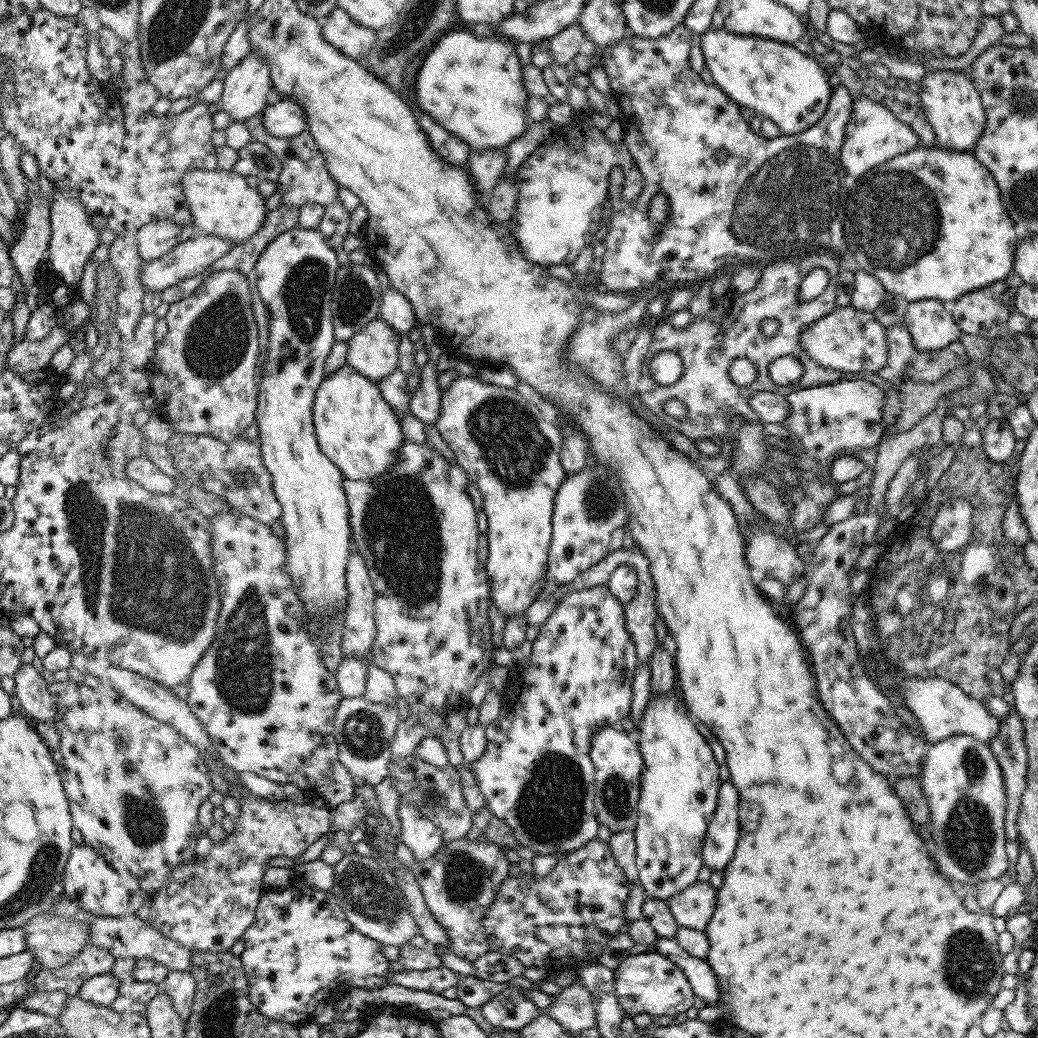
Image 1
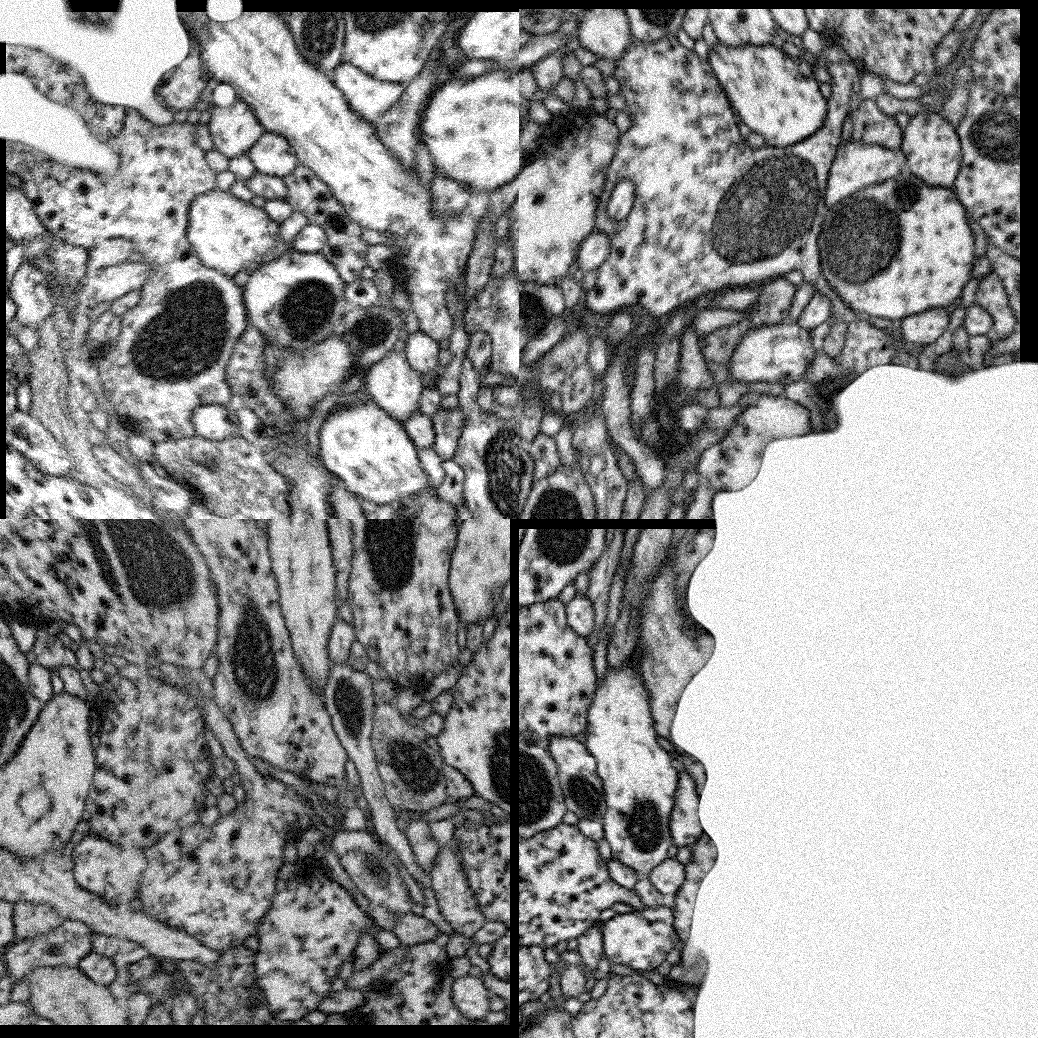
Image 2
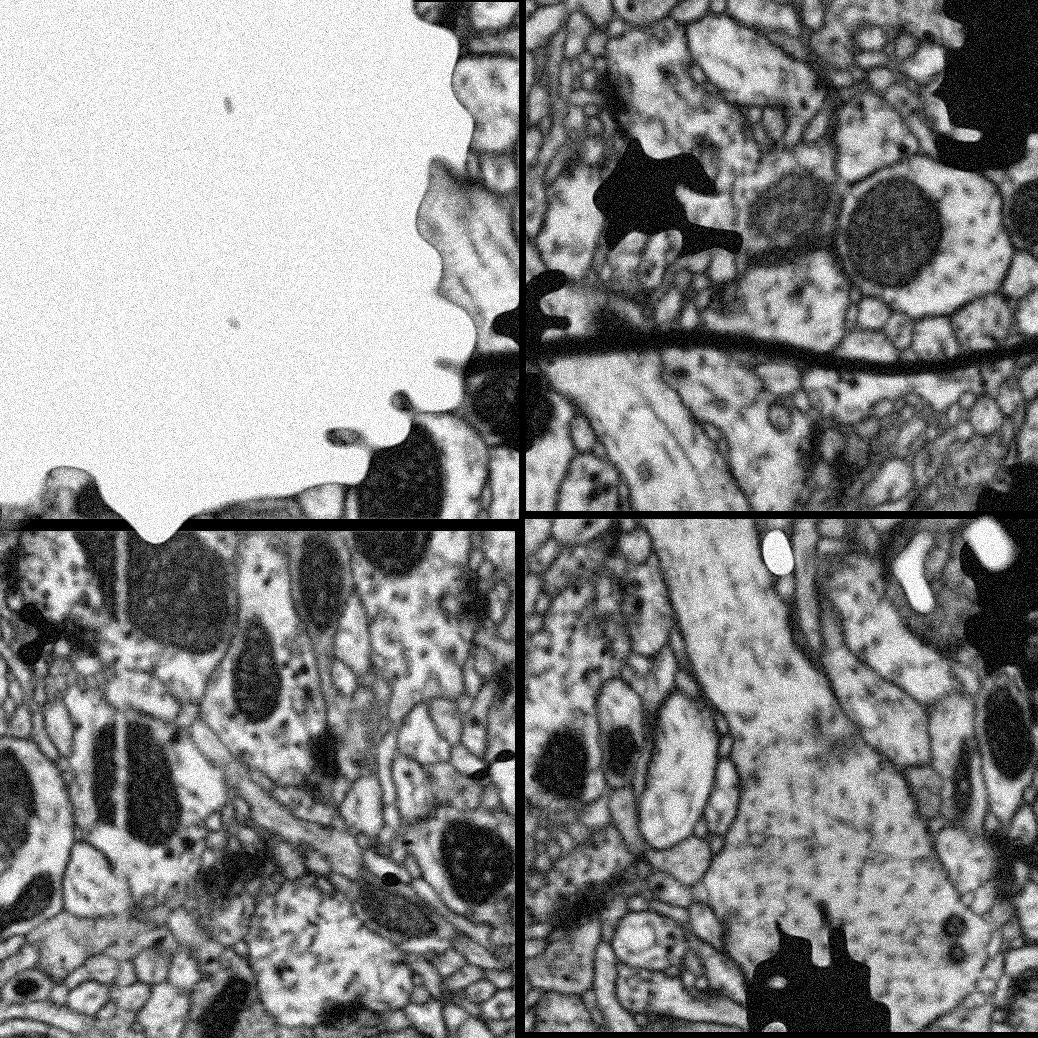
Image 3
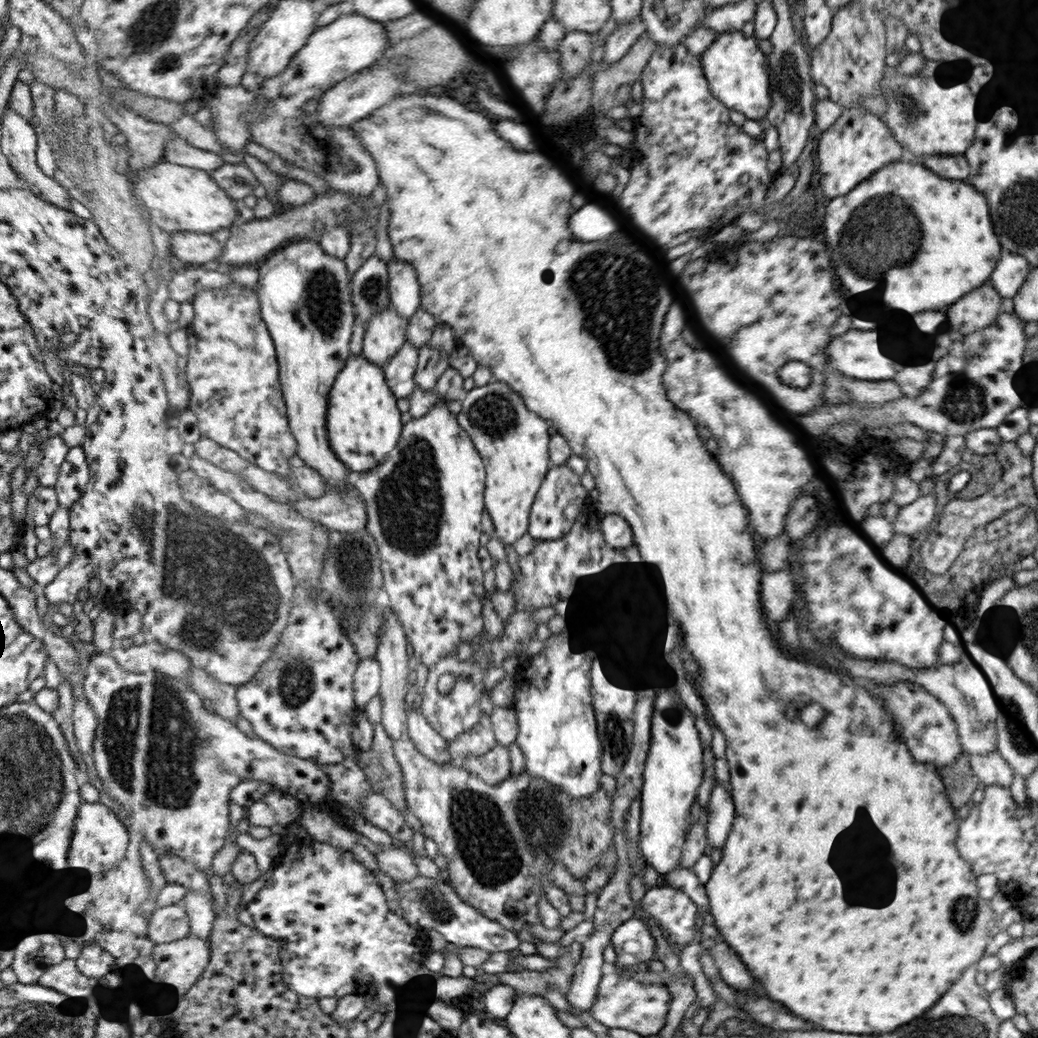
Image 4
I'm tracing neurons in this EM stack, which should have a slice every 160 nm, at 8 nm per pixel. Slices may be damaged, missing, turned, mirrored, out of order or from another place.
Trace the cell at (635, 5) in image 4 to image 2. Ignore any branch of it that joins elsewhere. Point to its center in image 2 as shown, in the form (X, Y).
(606, 30)

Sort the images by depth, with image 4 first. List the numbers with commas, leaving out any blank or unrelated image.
4, 3, 1, 2

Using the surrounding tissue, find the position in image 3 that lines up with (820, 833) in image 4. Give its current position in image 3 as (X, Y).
(814, 837)

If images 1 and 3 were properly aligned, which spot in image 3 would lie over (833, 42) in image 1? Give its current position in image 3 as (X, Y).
(842, 43)

